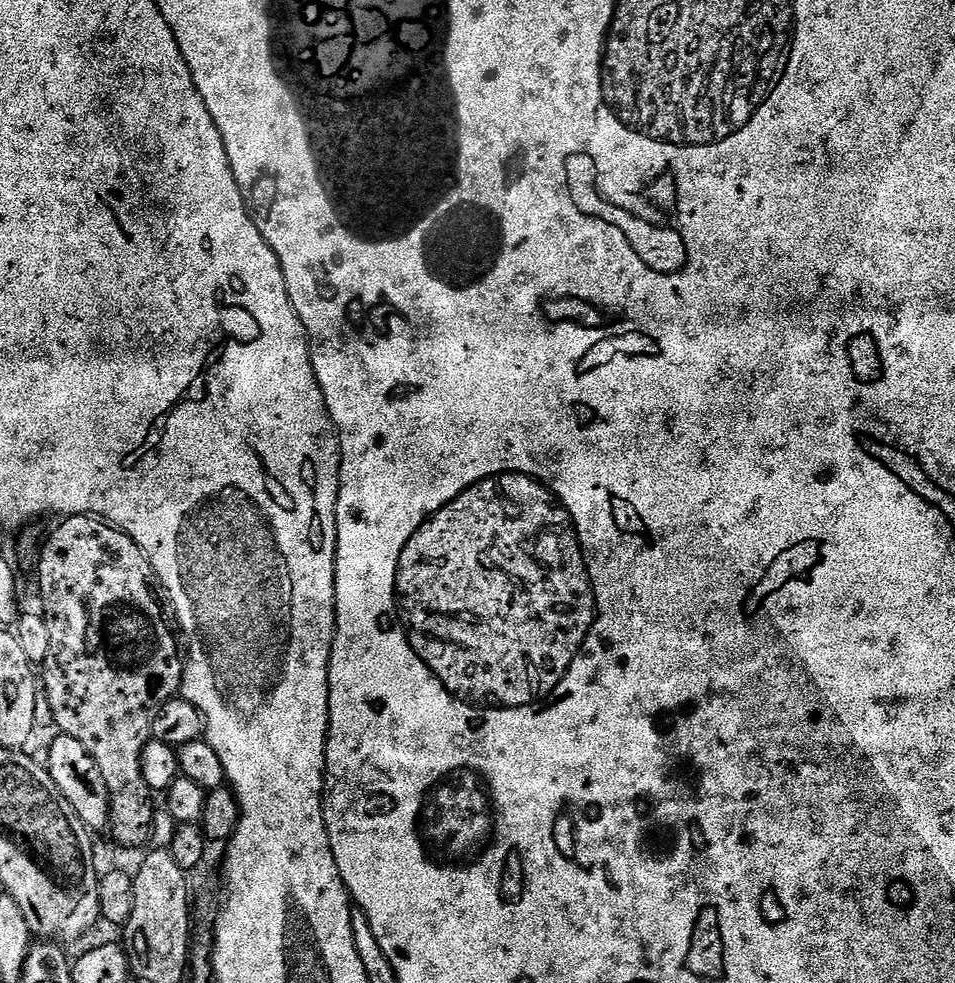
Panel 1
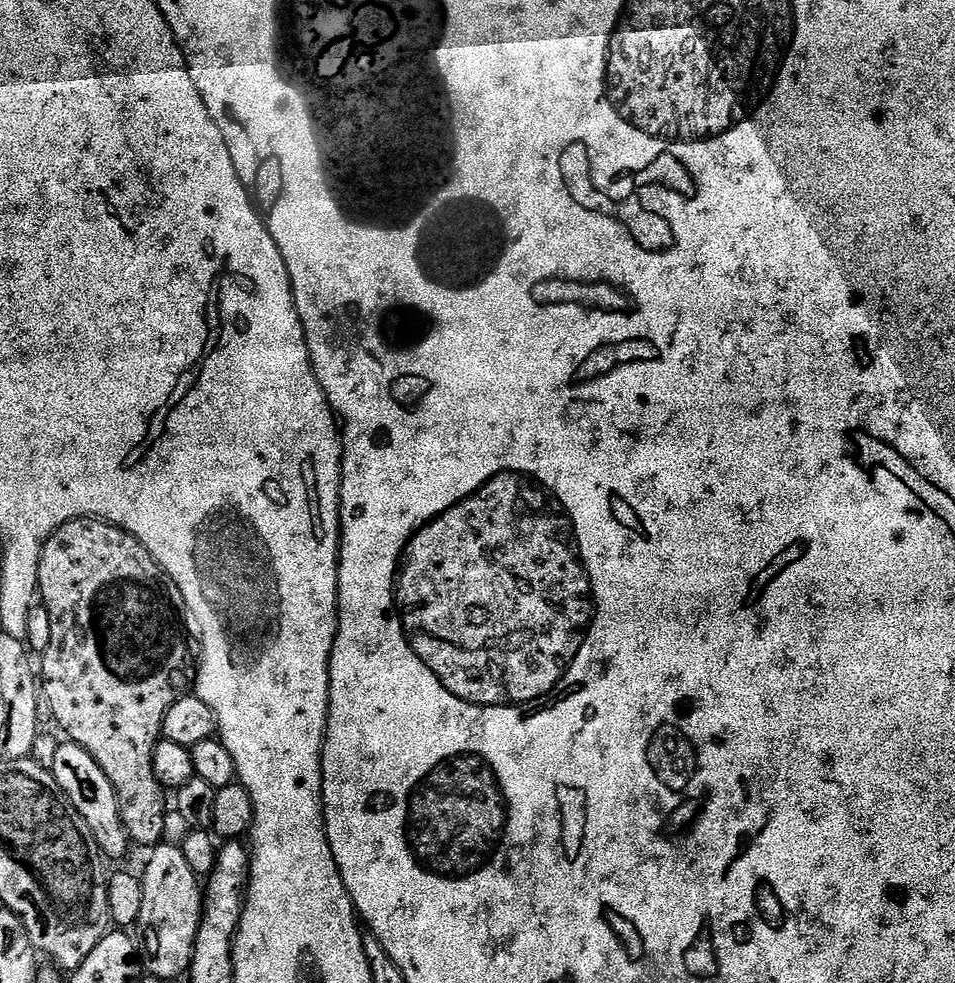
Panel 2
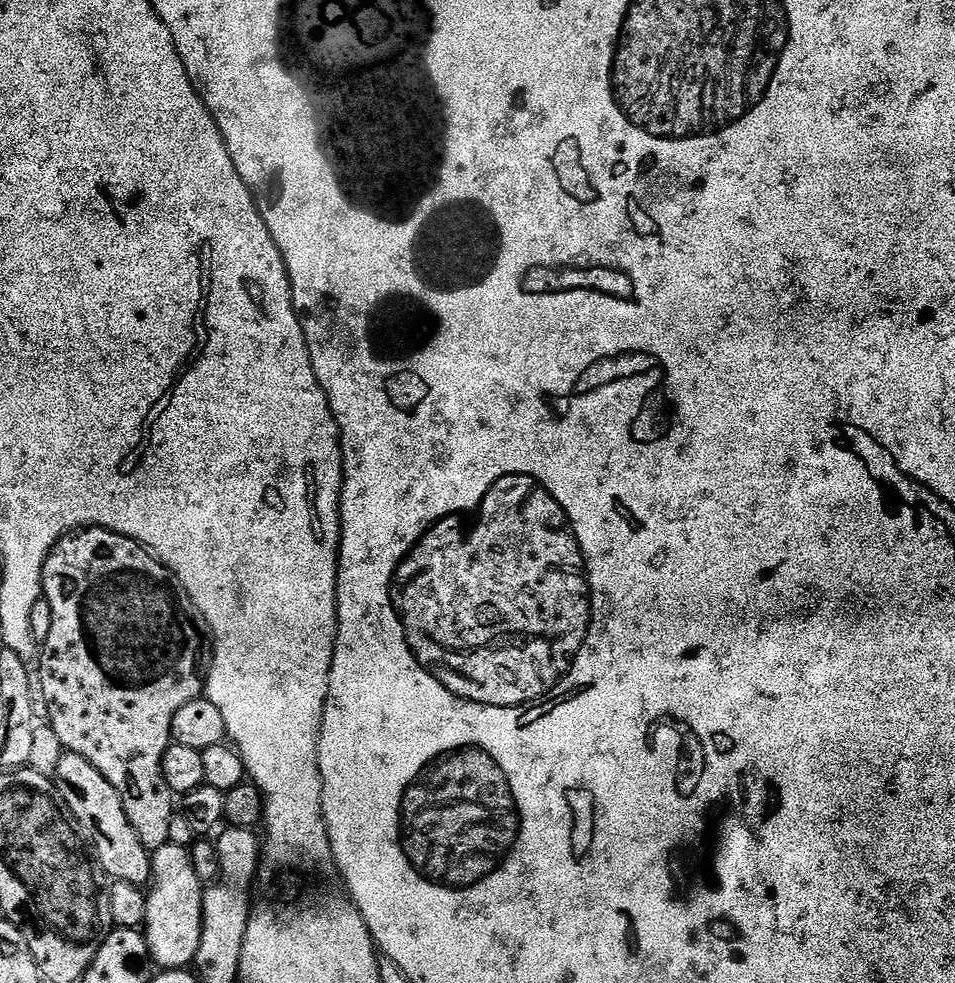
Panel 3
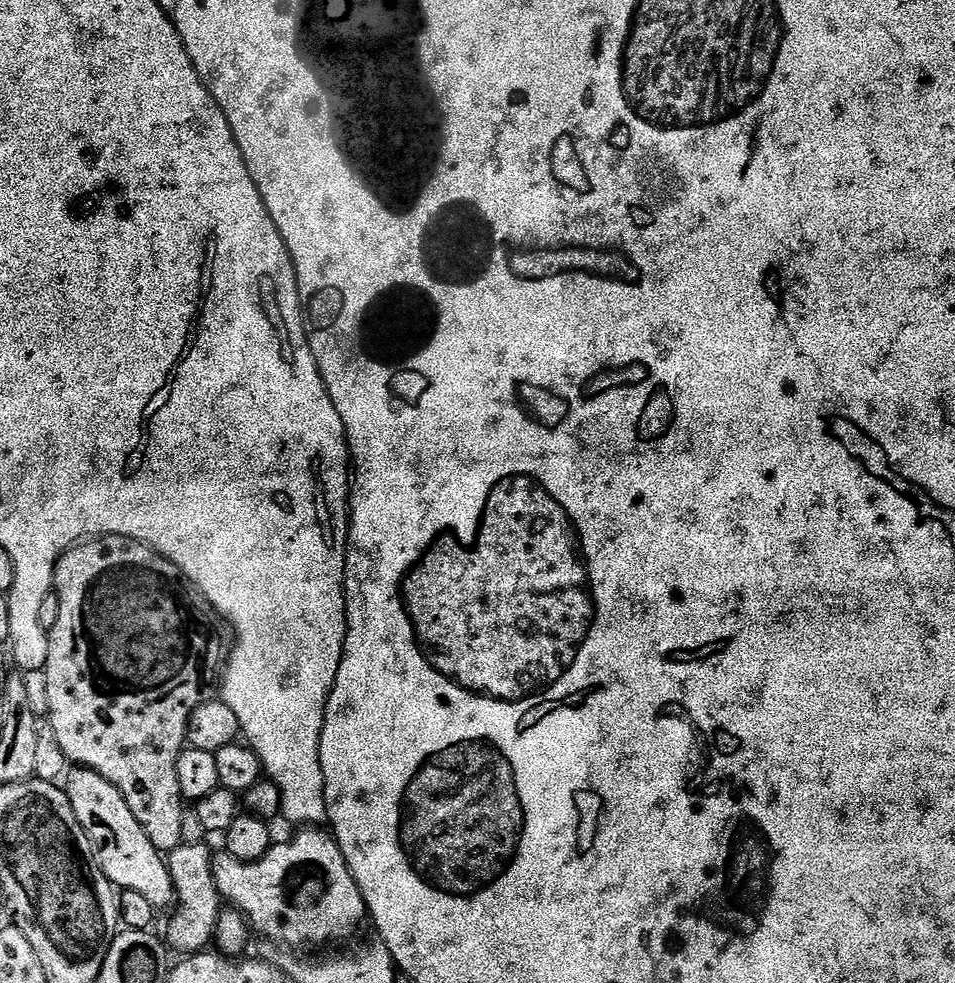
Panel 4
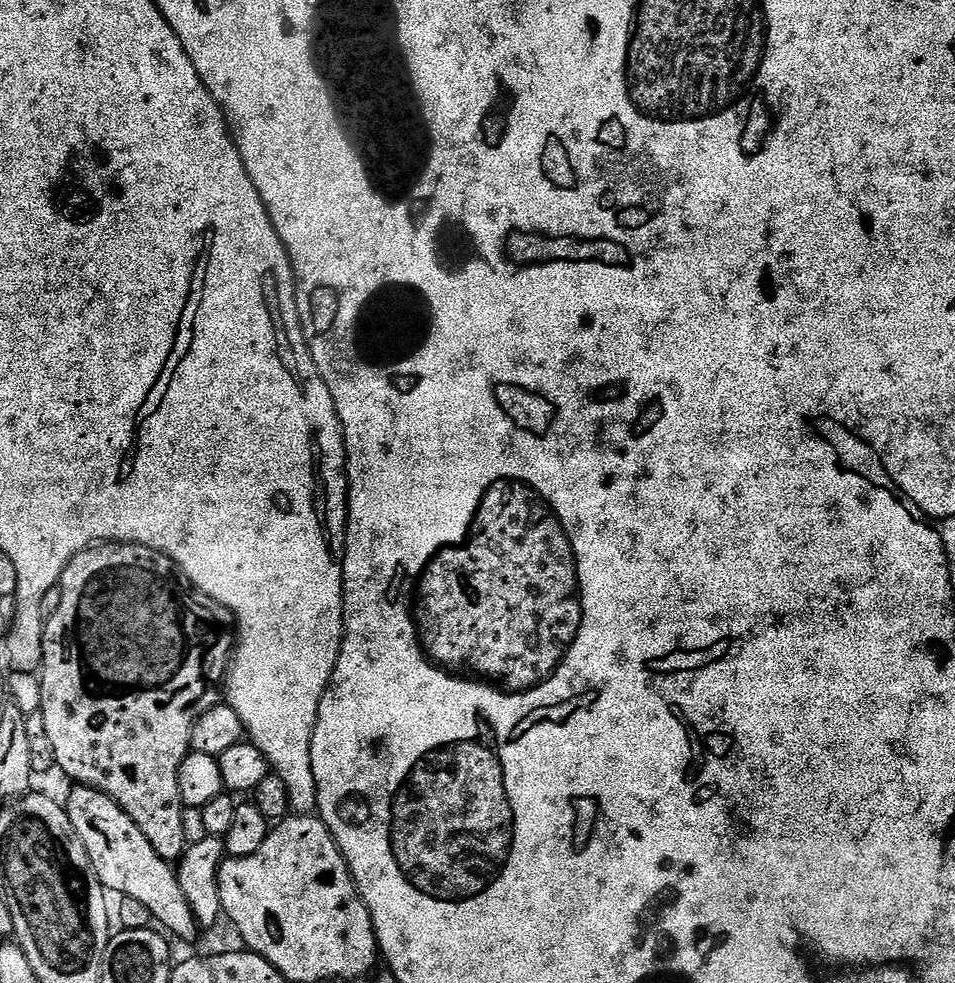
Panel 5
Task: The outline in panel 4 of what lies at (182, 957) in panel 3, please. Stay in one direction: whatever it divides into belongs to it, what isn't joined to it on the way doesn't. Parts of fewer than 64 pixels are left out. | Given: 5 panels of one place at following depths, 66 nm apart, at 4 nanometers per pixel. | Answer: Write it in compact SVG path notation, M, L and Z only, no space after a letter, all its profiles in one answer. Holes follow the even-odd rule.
M182 842L166 856L168 874L172 879L175 899L178 901L175 905L176 913L168 924L168 940L180 954L196 954L208 948L207 944L210 944L214 934L216 917L222 908L222 897L216 890L216 881L208 878L212 875L213 853L208 852L204 844L190 843L194 842Z

